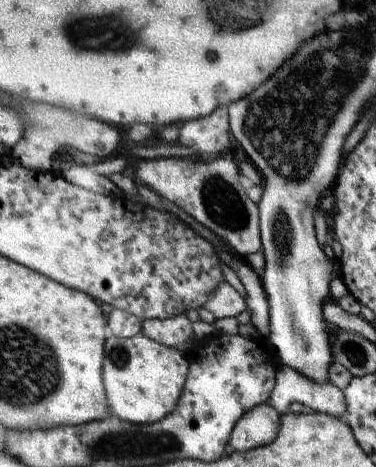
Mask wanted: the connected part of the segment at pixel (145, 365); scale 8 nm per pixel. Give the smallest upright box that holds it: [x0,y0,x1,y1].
[102,333,189,424]

